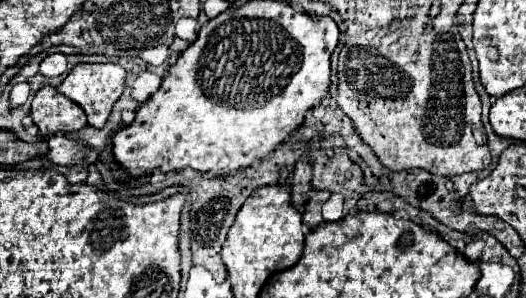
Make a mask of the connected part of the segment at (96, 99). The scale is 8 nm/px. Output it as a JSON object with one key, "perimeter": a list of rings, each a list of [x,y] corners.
{"perimeter":[[[79,63],[75,65],[63,83],[57,87],[65,97],[83,107],[89,125],[101,129],[111,113],[111,107],[125,89],[125,69],[117,63]]]}

